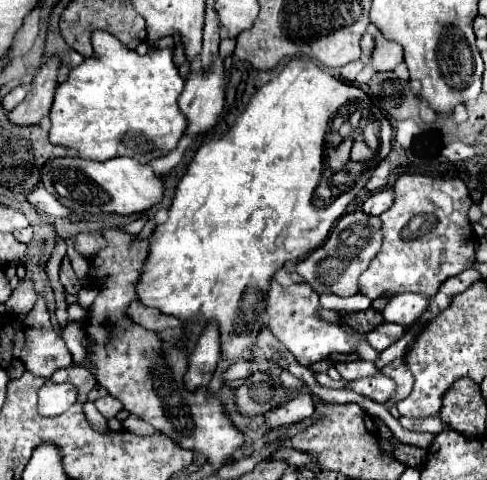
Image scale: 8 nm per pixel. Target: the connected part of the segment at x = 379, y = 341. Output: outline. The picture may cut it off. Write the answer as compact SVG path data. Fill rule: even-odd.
M384 322L382 326L378 326L374 332L370 332L370 346L376 348L378 352L382 352L384 348L388 348L390 344L394 344L396 340L400 340L406 332L406 326L402 324L390 324L390 322Z

